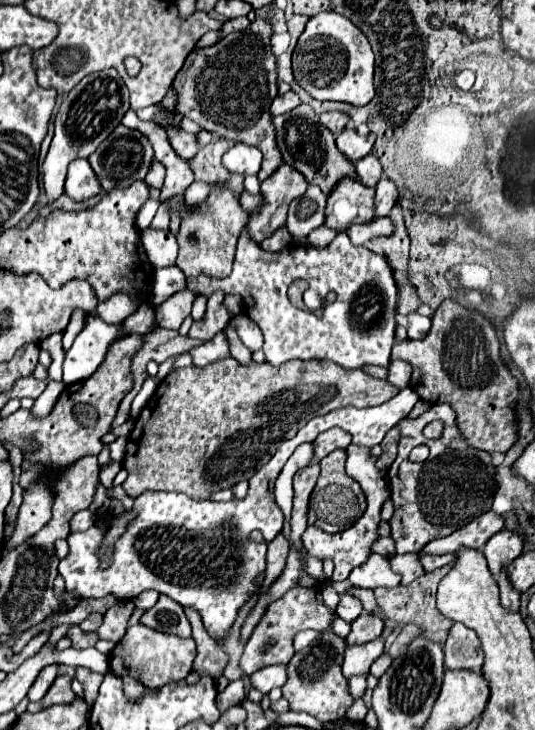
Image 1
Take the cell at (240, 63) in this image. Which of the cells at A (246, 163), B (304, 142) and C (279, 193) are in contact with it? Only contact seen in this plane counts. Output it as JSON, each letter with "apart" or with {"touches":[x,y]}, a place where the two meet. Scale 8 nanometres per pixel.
{"A":{"touches":[254,147]},"B":{"touches":[275,140]},"C":{"touches":[272,173]}}

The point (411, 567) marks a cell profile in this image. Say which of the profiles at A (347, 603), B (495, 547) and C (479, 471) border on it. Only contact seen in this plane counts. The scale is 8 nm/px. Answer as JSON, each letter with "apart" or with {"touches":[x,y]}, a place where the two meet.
{"A":"apart","B":"apart","C":{"touches":[407,553]}}

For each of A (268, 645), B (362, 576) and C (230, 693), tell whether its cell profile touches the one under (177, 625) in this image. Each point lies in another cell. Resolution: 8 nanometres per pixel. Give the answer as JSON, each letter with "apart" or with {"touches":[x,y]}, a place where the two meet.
{"A":"apart","B":"apart","C":"apart"}

